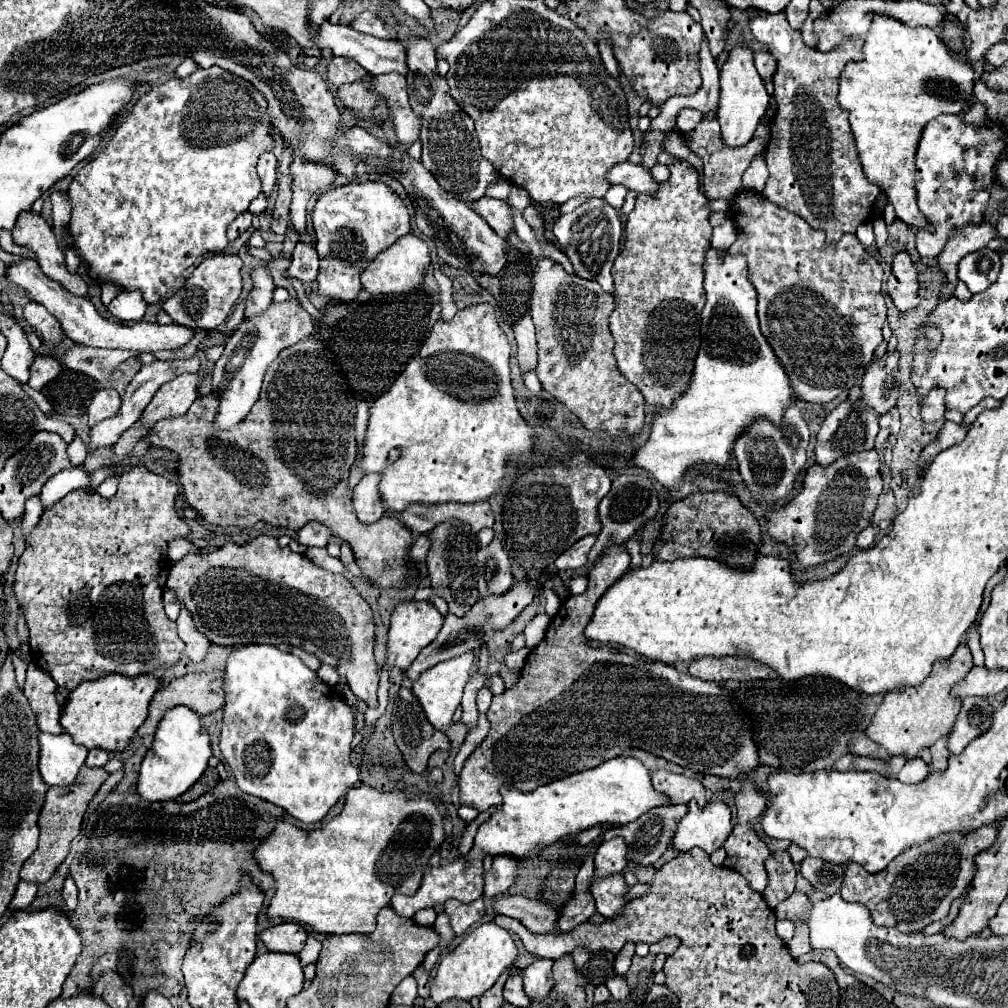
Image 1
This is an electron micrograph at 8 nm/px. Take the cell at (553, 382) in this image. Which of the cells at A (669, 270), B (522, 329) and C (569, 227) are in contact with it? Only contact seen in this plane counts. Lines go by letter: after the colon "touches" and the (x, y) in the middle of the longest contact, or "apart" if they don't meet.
A: touches (615, 357)
B: touches (535, 338)
C: touches (595, 282)

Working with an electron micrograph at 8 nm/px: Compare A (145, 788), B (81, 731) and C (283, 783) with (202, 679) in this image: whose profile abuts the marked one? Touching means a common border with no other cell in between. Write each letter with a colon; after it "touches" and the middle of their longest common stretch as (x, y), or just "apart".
A: touches (171, 708)
B: touches (148, 710)
C: touches (223, 690)

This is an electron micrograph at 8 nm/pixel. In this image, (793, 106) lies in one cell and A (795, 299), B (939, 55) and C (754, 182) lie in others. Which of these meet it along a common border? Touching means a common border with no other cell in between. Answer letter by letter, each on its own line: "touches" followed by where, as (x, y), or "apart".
A: touches (805, 220)
B: touches (849, 121)
C: touches (767, 170)

